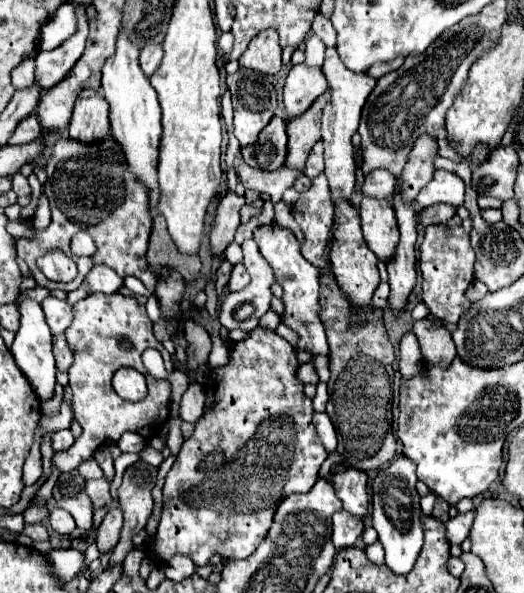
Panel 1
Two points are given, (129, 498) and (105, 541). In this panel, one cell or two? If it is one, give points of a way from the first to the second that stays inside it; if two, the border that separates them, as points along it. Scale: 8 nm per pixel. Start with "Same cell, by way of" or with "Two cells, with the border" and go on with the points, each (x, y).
Two cells, with the border (111, 553), (114, 551), (115, 545), (118, 545), (119, 539), (121, 538), (121, 531), (123, 528), (122, 509), (118, 505)

